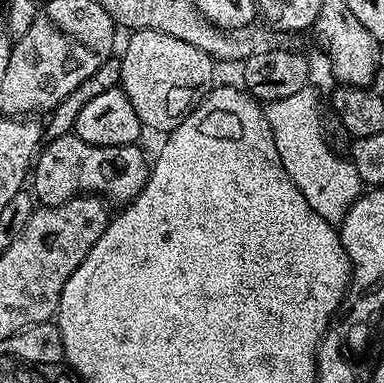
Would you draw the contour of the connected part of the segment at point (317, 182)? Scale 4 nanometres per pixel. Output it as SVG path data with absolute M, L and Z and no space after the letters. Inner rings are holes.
M308 86L297 90L297 94L289 94L289 98L277 98L266 105L265 111L269 118L269 130L273 130L273 138L277 142L277 154L281 154L281 162L285 166L285 174L293 178L293 186L305 194L305 202L325 218L325 222L339 226L342 225L345 214L353 206L353 202L359 199L365 185L359 179L355 165L346 155L338 156L327 145L327 136L323 133L323 120L319 117L319 96Z

